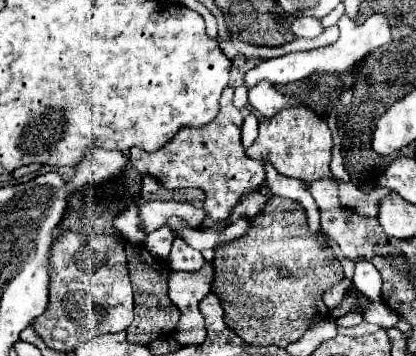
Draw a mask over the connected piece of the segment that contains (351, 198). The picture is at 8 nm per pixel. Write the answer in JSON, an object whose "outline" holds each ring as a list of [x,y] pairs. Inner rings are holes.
{"outline":[[[340,179],[338,181],[338,199],[340,205],[348,211],[354,211],[362,217],[376,217],[376,201],[380,201],[380,197],[388,197],[388,189],[380,189],[376,187],[374,191],[370,191],[368,195],[362,193],[354,183],[344,183]]]}

